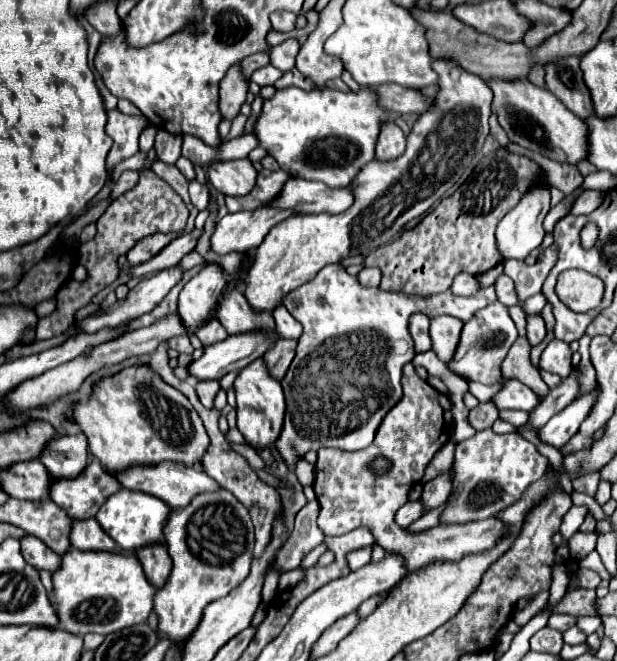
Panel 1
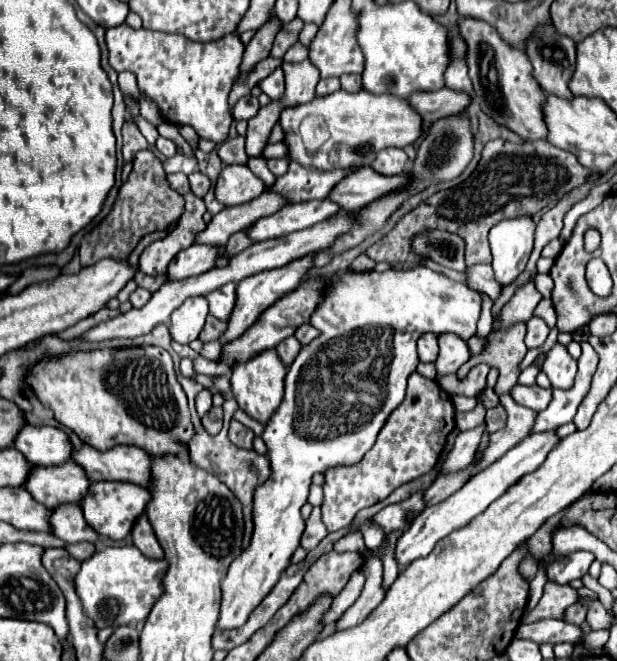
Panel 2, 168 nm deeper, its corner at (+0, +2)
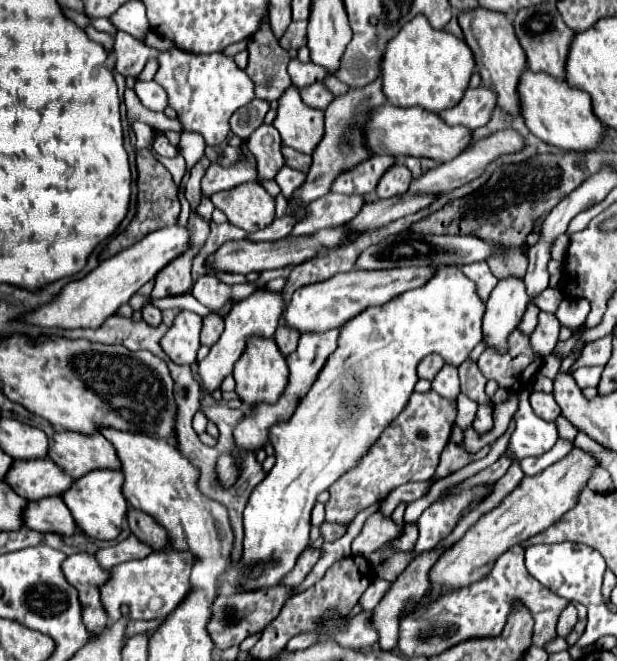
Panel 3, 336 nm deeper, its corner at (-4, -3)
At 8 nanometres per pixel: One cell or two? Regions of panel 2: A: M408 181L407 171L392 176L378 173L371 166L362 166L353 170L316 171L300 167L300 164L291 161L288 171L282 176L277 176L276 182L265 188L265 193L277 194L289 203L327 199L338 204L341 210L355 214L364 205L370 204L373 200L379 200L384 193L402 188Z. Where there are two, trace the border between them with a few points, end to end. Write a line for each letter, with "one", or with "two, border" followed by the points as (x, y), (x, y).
A: two, border (351, 170), (329, 190), (327, 198)

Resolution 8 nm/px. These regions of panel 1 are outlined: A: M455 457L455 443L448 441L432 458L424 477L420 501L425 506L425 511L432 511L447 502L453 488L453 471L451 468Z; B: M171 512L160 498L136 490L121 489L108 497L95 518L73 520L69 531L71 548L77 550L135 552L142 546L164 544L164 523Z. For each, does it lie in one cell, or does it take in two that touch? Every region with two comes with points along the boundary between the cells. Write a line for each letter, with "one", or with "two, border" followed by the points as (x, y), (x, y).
A: two, border (449, 469), (438, 473), (422, 484)
B: two, border (95, 518), (101, 529), (118, 549)

